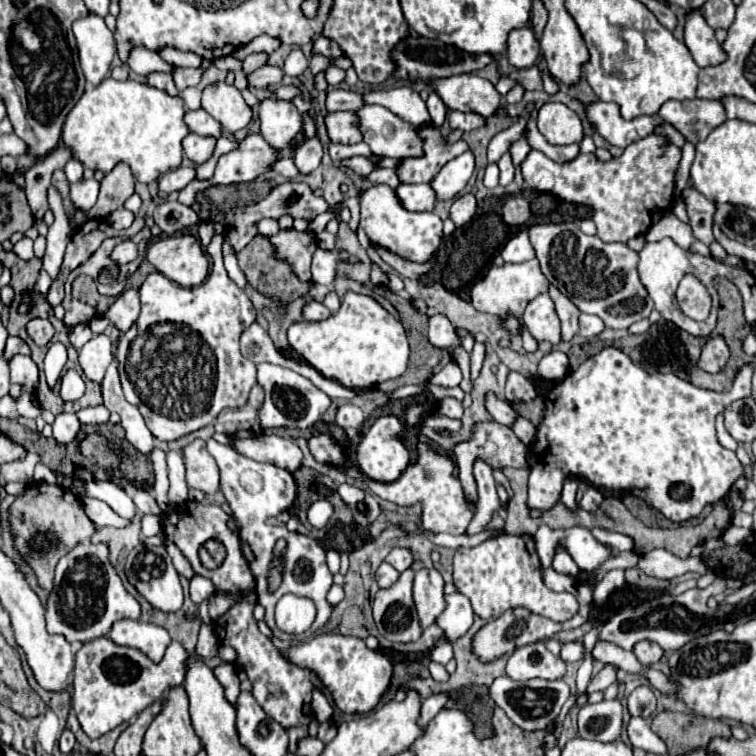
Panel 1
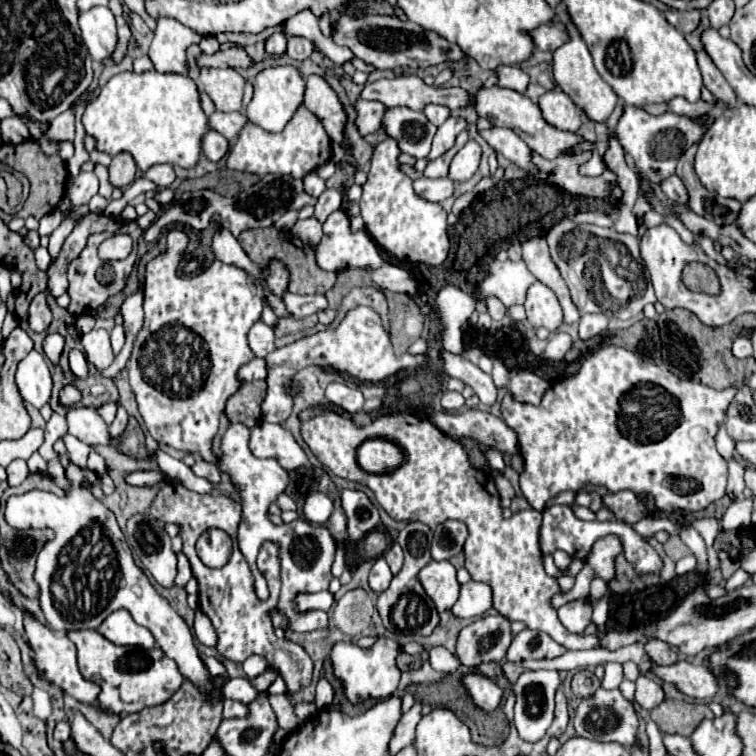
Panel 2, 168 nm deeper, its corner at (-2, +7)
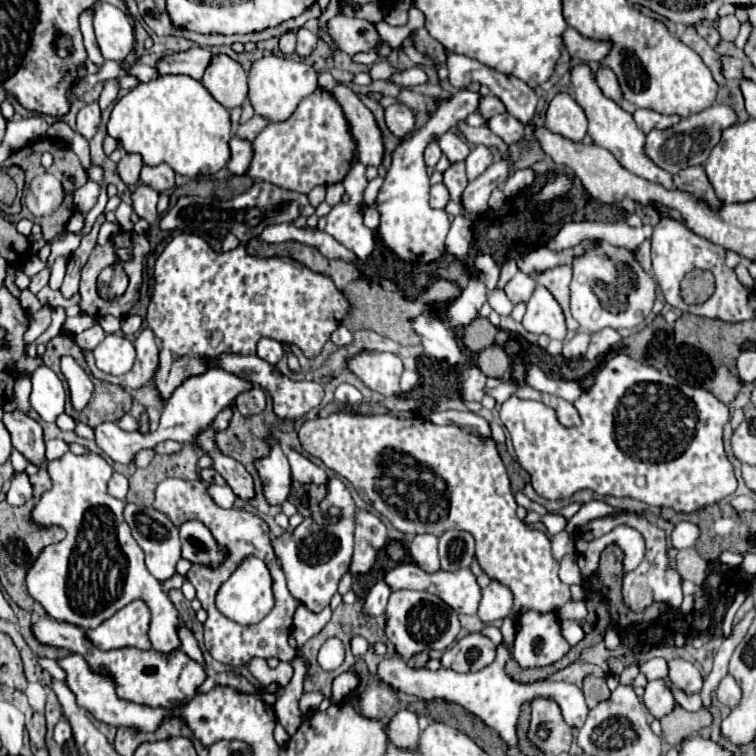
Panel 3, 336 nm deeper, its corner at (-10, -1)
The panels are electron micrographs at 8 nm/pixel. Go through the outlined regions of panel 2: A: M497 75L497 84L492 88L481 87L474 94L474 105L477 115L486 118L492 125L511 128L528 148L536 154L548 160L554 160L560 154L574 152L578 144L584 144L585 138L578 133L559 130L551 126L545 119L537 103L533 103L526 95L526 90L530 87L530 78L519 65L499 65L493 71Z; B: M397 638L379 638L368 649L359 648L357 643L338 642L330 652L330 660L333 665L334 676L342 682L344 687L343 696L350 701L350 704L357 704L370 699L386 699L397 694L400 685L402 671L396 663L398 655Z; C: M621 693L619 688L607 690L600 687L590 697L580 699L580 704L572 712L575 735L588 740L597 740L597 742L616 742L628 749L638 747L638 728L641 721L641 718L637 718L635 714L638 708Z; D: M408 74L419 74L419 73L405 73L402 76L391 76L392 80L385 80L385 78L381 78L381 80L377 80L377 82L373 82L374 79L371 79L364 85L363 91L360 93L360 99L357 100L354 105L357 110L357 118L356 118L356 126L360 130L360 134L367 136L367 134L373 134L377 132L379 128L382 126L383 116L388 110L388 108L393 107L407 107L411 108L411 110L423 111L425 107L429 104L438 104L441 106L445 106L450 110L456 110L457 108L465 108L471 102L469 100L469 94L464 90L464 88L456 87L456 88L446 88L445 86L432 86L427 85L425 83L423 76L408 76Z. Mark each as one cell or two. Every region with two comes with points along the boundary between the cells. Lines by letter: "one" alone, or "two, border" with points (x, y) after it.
A: two, border (495, 86), (505, 87), (525, 95)
B: one
C: one
D: two, border (360, 99), (376, 99), (388, 107)

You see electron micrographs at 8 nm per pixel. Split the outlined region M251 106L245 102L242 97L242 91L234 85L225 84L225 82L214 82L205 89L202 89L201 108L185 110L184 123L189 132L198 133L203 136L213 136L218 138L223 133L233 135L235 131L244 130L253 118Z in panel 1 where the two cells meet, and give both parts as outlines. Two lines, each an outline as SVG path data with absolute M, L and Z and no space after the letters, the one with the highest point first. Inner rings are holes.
M221 81L202 89L201 108L219 122L227 135L244 130L253 118L252 108L243 99L242 91Z
M205 109L185 110L184 123L189 132L198 133L203 136L213 136L218 138L222 136L223 130L218 121L215 121Z

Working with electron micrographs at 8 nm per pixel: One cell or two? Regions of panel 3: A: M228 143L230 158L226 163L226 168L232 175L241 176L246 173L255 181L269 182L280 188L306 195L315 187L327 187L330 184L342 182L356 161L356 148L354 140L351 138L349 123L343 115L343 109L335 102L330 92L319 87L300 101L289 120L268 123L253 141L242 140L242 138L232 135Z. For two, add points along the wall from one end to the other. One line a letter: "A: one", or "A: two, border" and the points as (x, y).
A: two, border (251, 141), (252, 157), (246, 172)

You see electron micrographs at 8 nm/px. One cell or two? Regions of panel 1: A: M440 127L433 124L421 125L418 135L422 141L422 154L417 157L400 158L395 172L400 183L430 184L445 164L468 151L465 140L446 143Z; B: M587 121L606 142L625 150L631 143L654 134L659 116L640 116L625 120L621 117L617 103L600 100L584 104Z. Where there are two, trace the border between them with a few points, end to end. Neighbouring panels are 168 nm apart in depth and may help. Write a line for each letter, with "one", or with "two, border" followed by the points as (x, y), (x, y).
A: one
B: one

